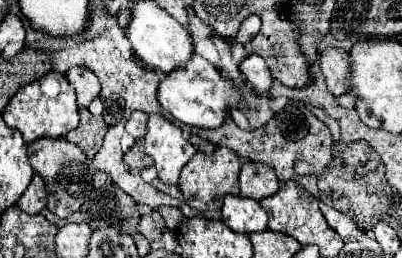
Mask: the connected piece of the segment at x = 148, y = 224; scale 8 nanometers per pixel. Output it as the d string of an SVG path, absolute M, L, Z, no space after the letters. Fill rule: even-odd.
M153 210L153 212L147 214L147 216L141 216L141 220L139 220L139 232L141 232L149 242L157 240L163 230L165 230L165 220L161 218L161 214L159 214L157 210Z

